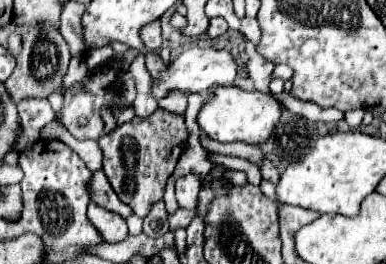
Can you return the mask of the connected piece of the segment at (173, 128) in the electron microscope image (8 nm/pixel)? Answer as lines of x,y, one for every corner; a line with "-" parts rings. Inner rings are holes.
157,109
149,117
137,117
137,125
123,123
99,139
103,151
103,171
115,193
131,205
133,213
145,217
151,207
163,199
167,177
173,173
179,155
187,143
185,117

